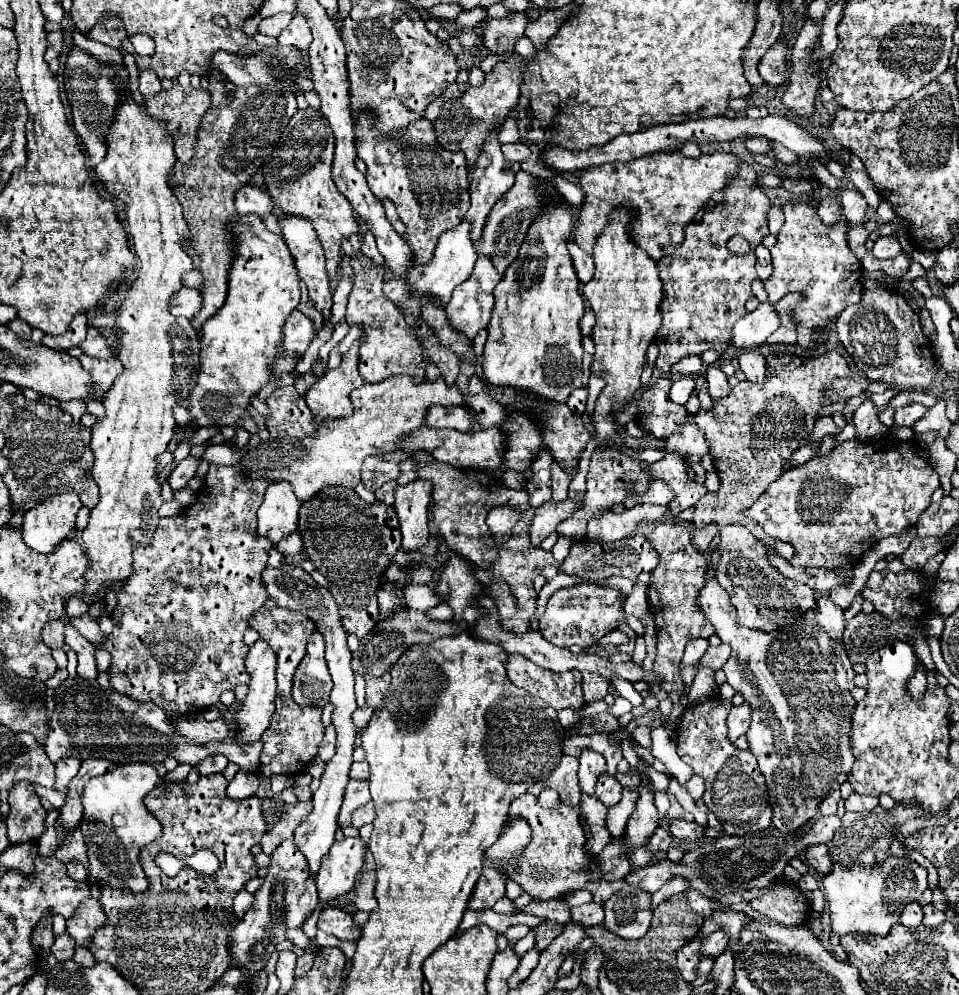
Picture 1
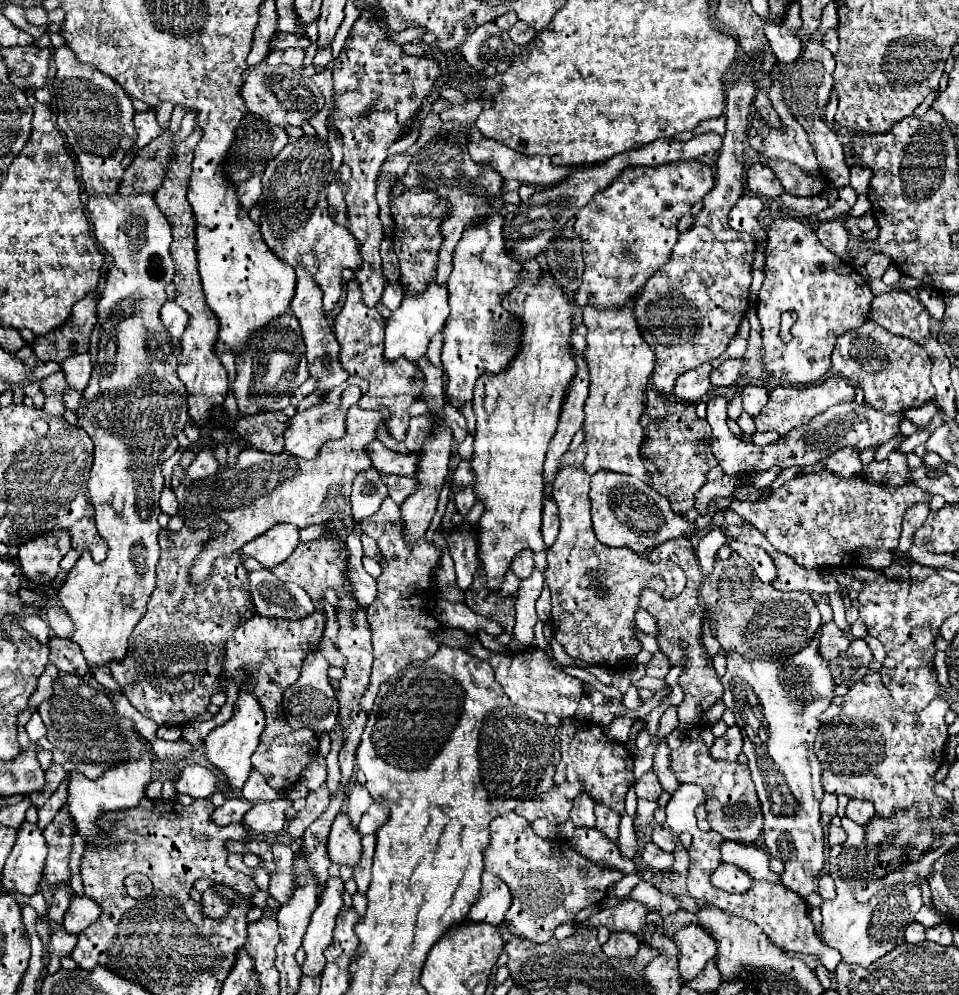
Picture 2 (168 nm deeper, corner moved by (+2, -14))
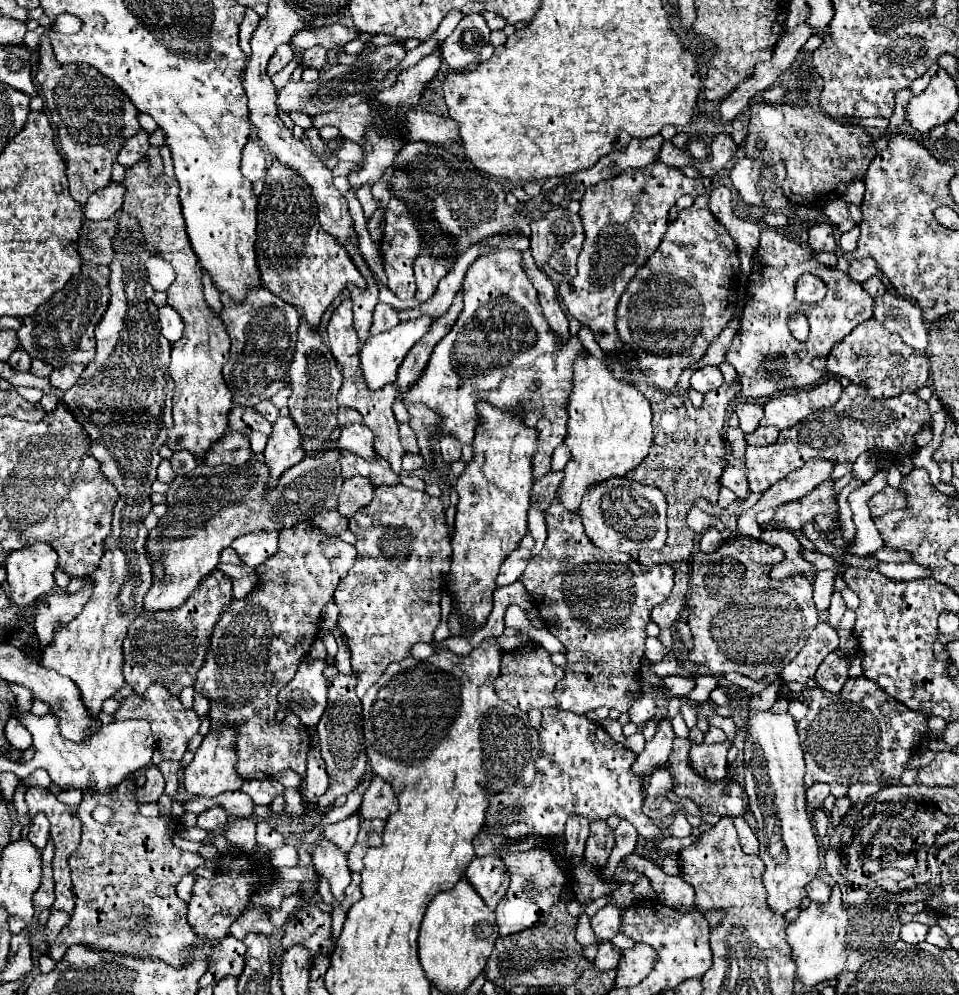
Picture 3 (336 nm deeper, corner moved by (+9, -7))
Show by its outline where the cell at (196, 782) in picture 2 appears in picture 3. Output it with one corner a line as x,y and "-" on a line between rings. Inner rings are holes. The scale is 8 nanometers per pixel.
151,765
147,767
147,783
143,787
137,787
137,801
139,803
145,803
145,801
157,801
161,795
163,795
163,789
165,789
165,777
163,773

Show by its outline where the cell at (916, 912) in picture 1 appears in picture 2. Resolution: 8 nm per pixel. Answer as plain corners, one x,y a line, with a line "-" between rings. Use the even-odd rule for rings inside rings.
912,922
908,928
906,928
906,942
910,944
918,944
918,942
924,942
926,940
926,928
918,922

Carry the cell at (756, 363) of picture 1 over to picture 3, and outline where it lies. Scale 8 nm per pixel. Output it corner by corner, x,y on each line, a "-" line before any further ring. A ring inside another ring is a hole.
739,401
735,407
735,413
739,417
739,427
743,433
753,433
763,417
763,407
759,403
751,403
751,401

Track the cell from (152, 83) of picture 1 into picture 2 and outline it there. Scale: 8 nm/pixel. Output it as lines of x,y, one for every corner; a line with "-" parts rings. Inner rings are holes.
150,110
150,112
144,112
144,114
136,114
134,116
134,124
136,124
136,132
138,132
138,140
134,142
132,150
130,152
138,152
142,150
144,146
148,146
152,140
156,140
156,136
160,136
162,128
158,126
156,122
156,112

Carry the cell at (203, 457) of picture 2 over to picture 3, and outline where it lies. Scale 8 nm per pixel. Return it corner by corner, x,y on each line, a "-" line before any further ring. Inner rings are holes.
229,431
225,433
211,451
211,463
213,465
221,465
221,463
229,463
229,465
243,465
251,455
251,447
247,441
247,435
243,433
235,433

